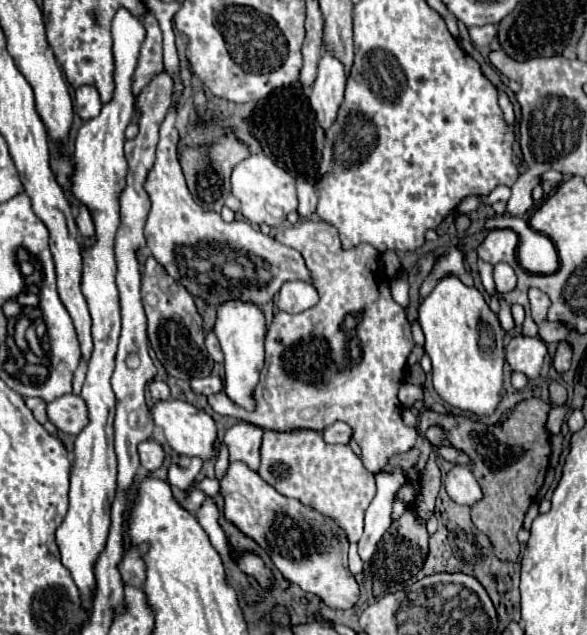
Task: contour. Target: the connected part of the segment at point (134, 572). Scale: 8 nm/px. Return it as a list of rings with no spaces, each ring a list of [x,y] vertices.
[[[140,544],[140,546],[134,546],[134,548],[128,548],[122,562],[118,564],[118,570],[120,570],[120,576],[122,576],[122,582],[124,584],[130,584],[130,586],[136,586],[136,588],[142,588],[144,584],[144,562],[142,562],[142,554],[148,550],[146,544]]]

